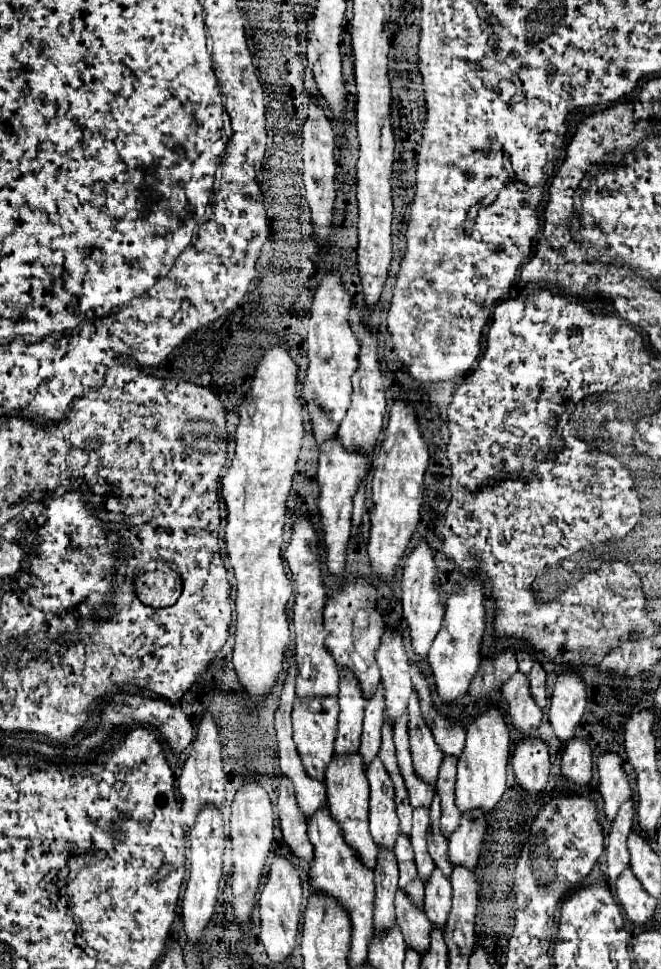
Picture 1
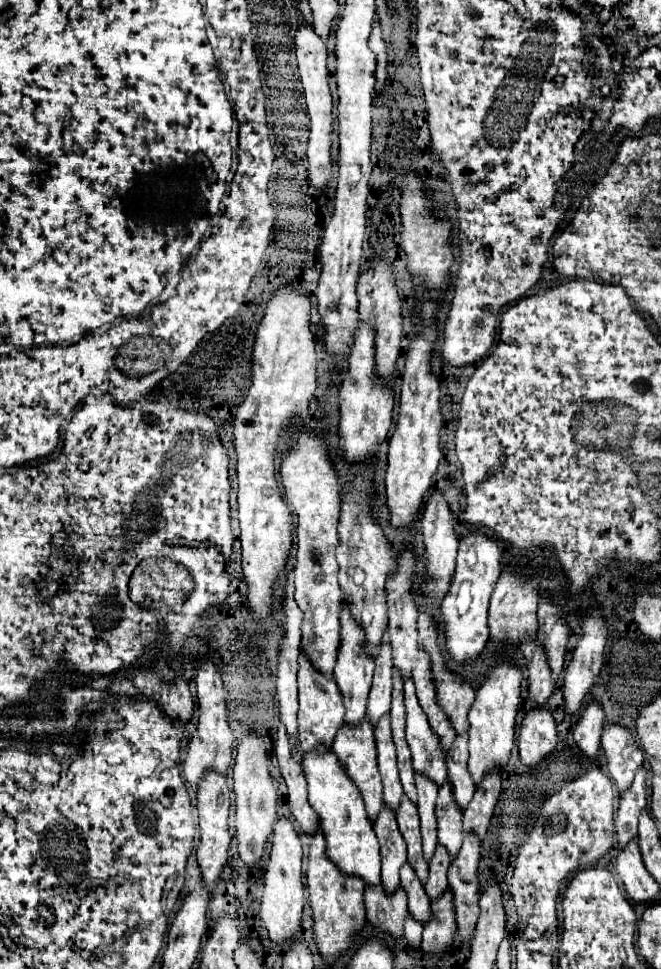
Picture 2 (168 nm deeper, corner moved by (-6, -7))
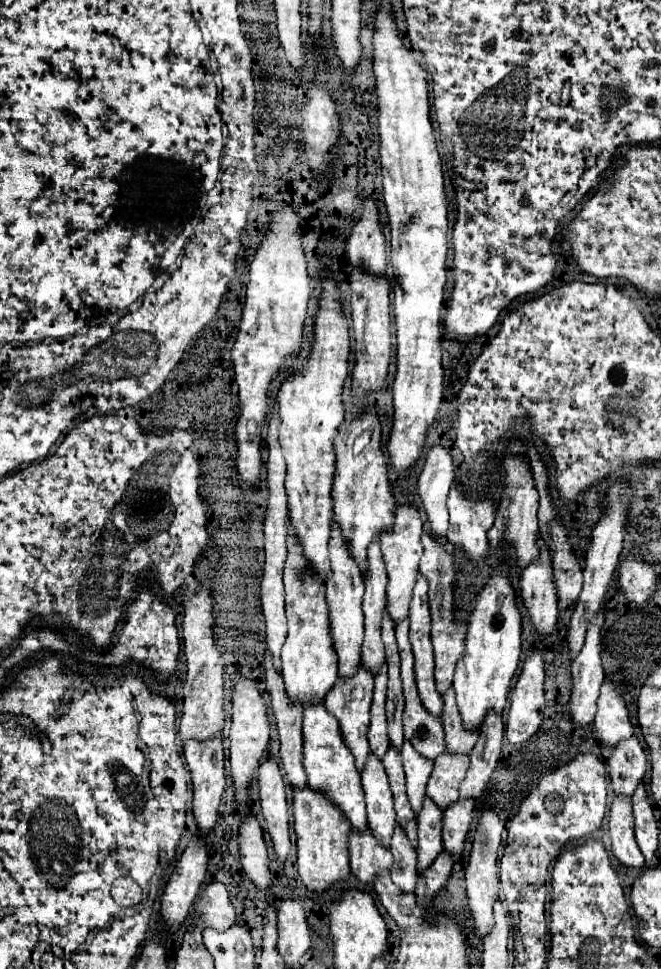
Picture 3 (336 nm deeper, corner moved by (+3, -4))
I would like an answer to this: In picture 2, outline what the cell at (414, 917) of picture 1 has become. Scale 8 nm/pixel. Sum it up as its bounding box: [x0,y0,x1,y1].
[401,864,431,924]

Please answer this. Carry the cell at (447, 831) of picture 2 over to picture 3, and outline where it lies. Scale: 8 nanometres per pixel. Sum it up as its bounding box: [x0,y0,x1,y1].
[426,755,468,811]

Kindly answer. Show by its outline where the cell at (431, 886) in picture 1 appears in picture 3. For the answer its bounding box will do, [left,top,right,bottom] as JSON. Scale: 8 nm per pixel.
[418,799,442,871]

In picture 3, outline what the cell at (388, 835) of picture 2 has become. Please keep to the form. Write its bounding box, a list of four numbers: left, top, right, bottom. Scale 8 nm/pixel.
[362,753,396,847]

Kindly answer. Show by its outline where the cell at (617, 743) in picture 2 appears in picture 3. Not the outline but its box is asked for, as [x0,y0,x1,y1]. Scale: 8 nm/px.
[594,677,634,749]

